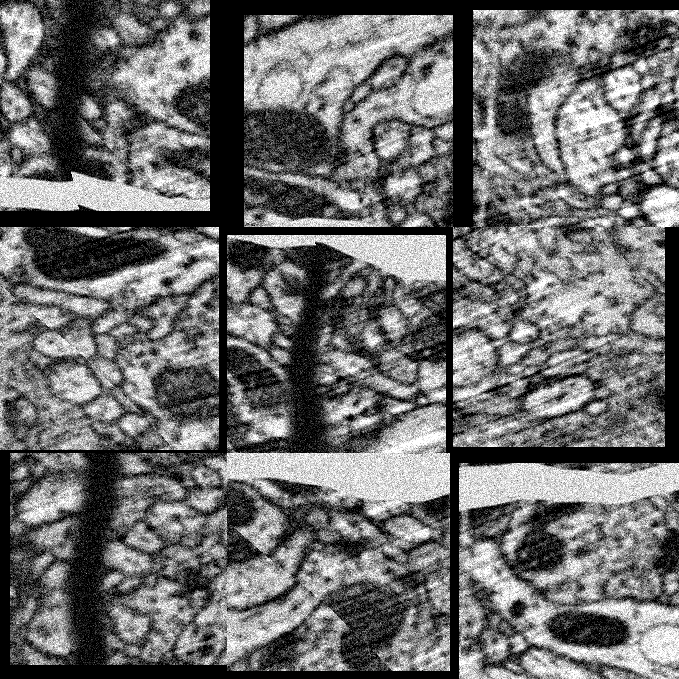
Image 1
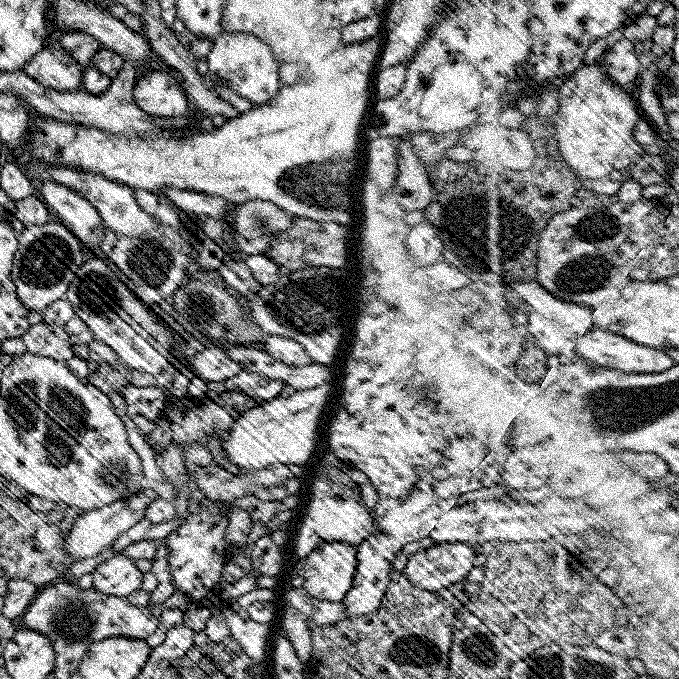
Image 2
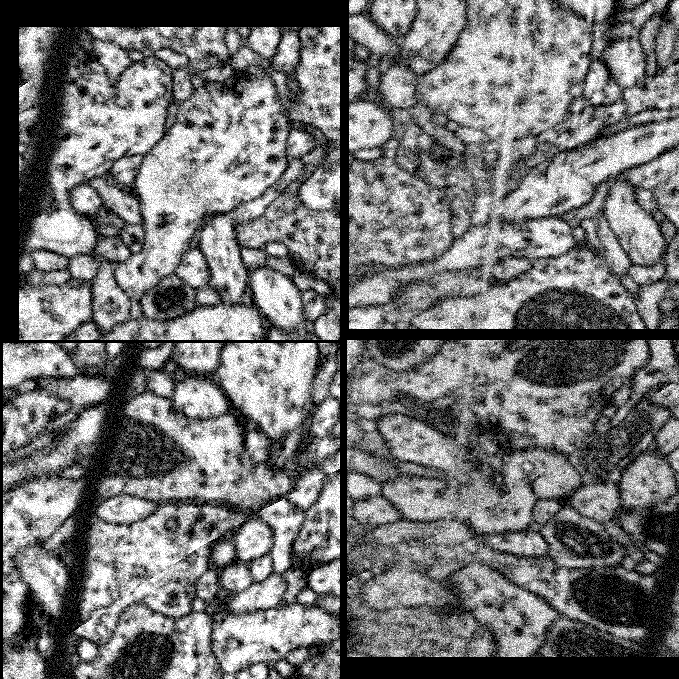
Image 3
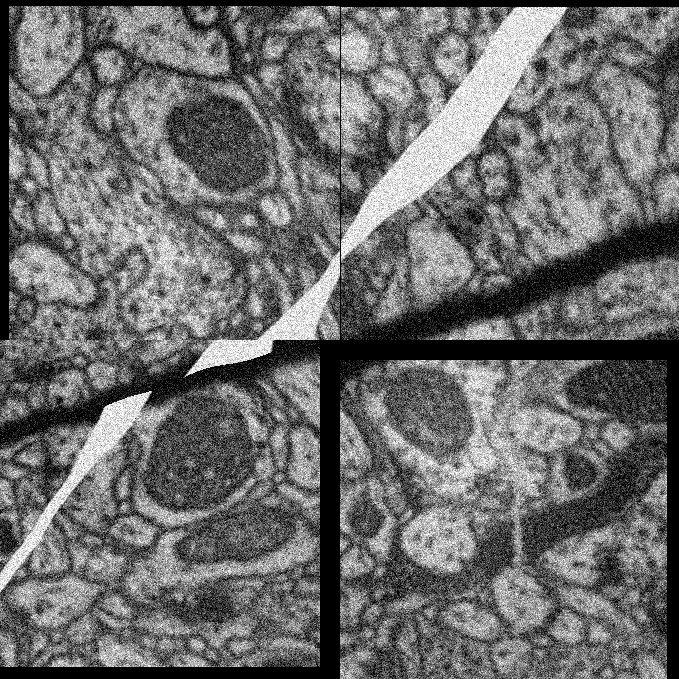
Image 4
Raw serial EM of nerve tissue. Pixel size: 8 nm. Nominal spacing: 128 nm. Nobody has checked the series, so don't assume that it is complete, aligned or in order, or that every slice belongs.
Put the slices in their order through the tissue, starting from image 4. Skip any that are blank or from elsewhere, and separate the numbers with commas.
4, 3, 1, 2

